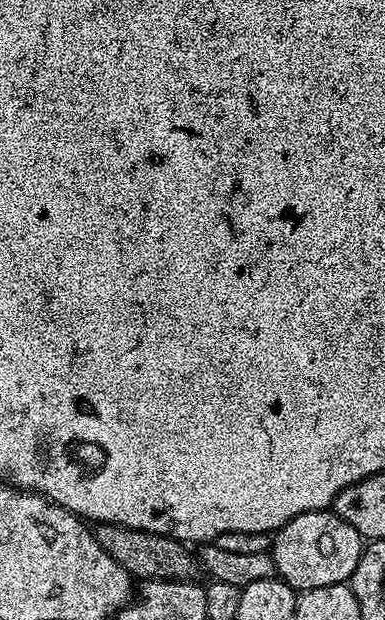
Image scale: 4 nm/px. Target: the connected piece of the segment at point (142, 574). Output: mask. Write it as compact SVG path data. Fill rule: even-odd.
M118 523L96 524L95 534L103 553L119 561L123 569L137 581L193 581L201 567L198 558L188 552L186 544L159 533L147 533L139 529L127 529Z

